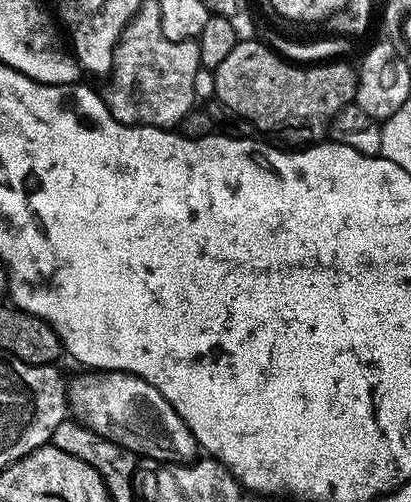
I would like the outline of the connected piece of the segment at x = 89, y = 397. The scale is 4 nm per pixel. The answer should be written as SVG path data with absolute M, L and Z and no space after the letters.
M101 371L96 375L87 375L77 381L71 381L69 385L69 409L84 425L90 426L95 433L102 437L109 437L118 445L124 445L136 455L144 453L147 459L155 463L179 463L184 459L196 456L197 442L195 436L189 431L189 427L177 415L174 407L157 391L155 385L139 377L135 373L121 373L118 371Z

